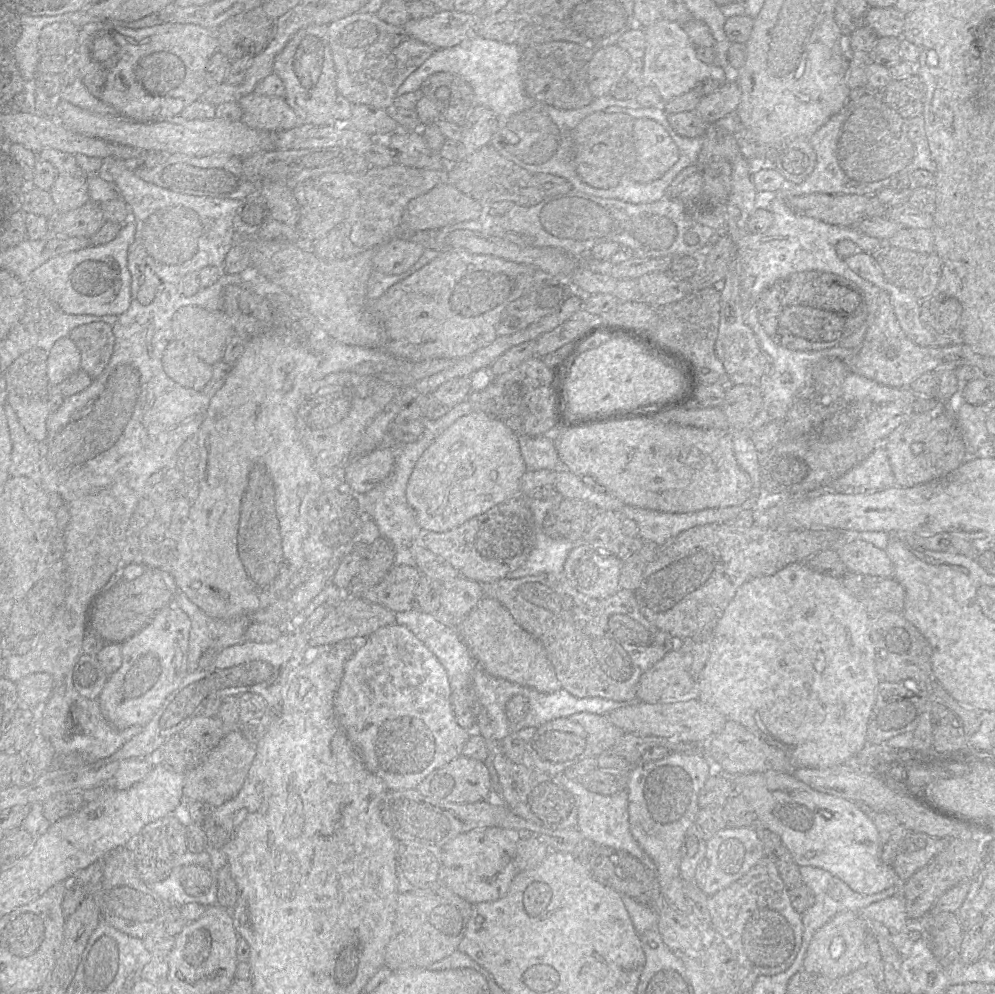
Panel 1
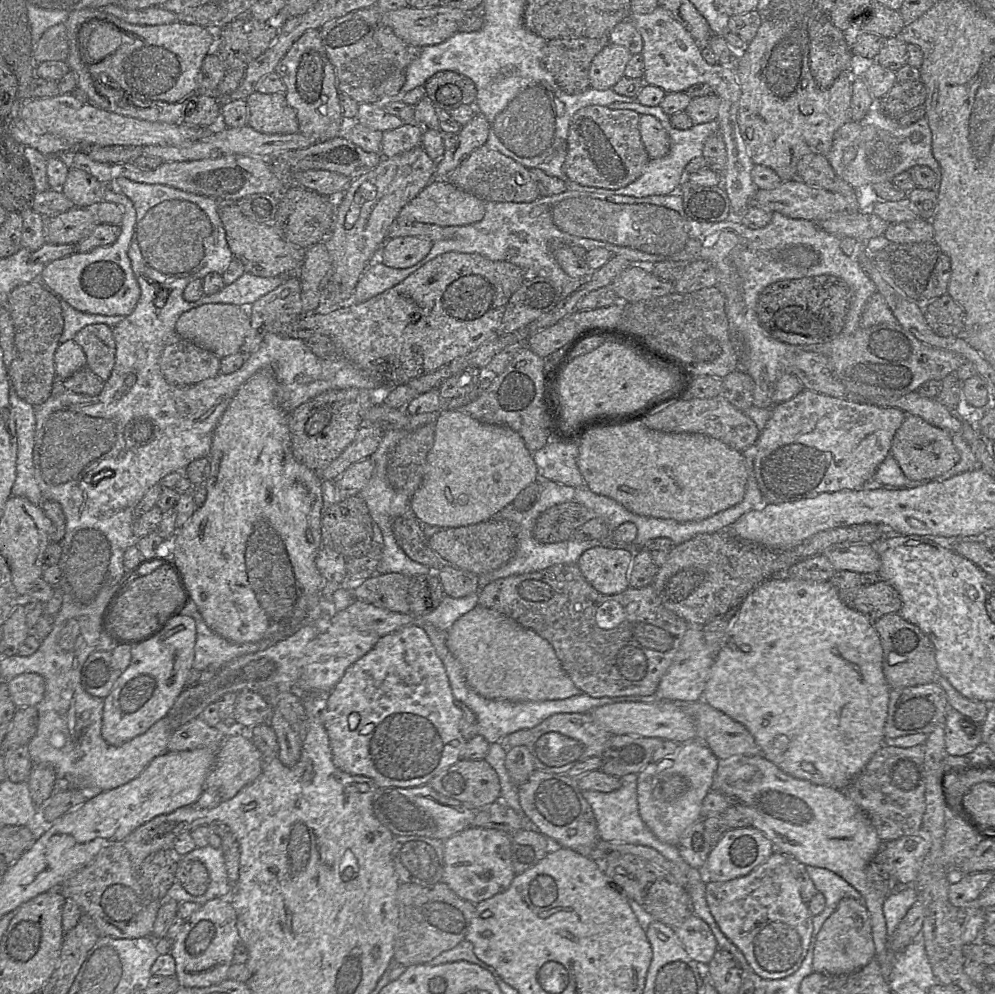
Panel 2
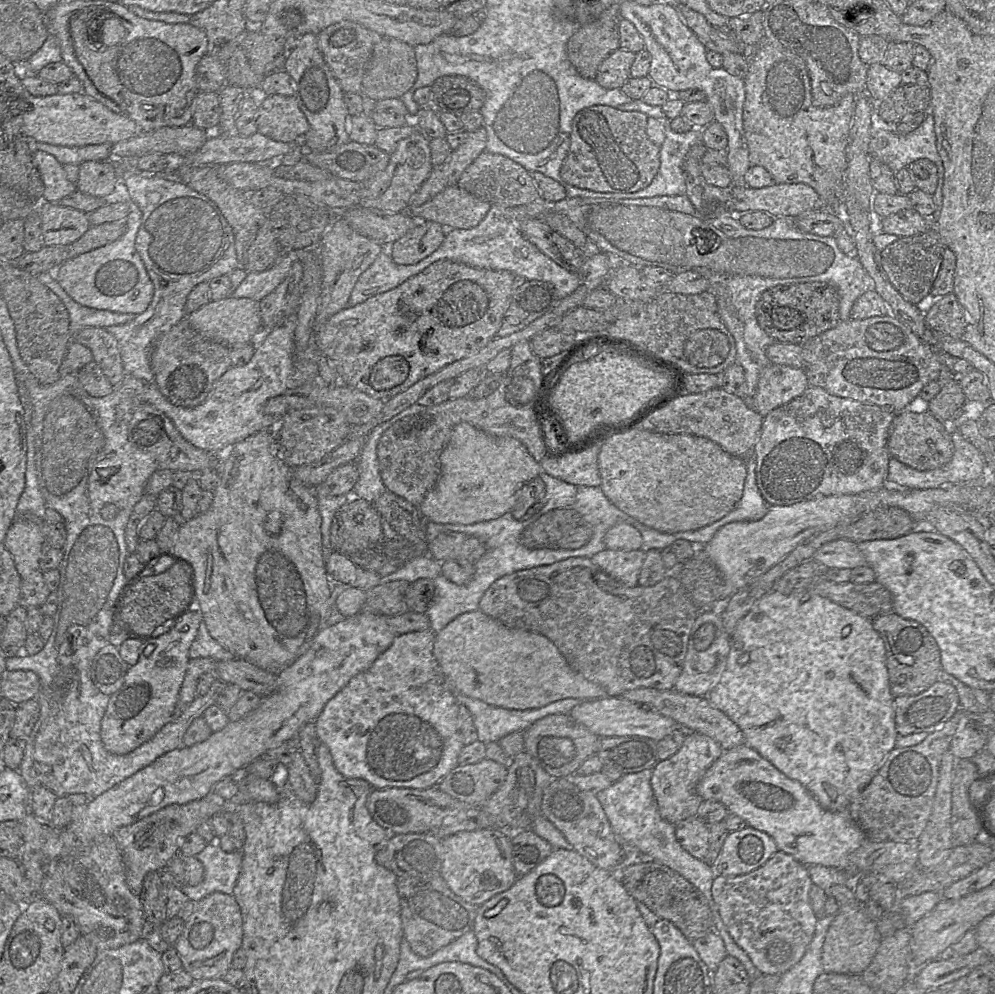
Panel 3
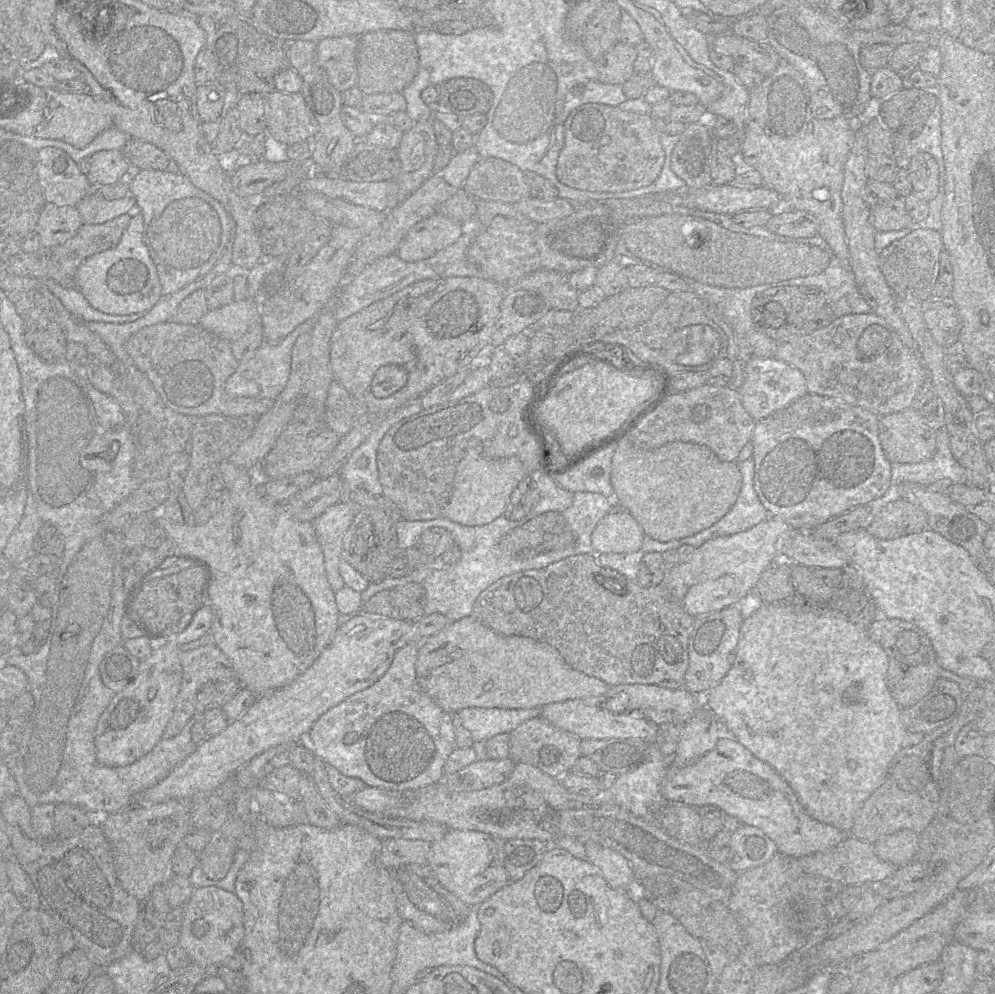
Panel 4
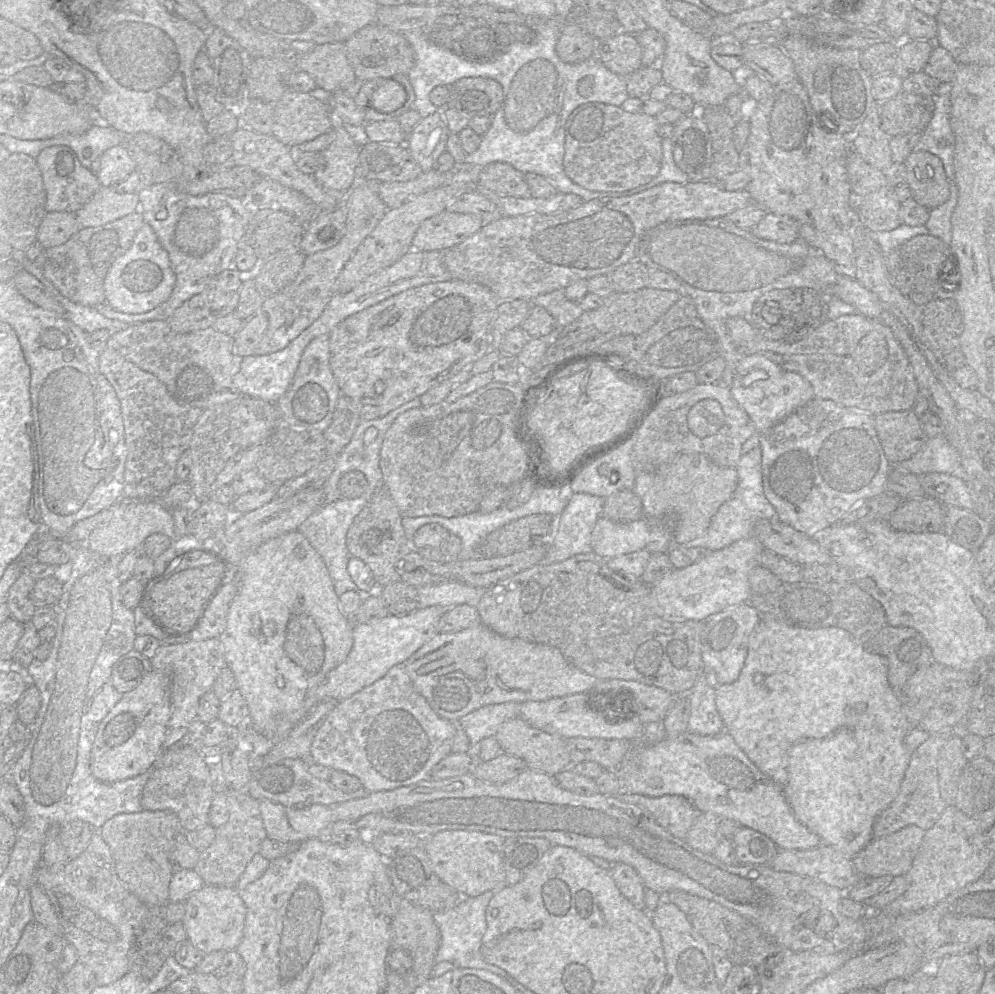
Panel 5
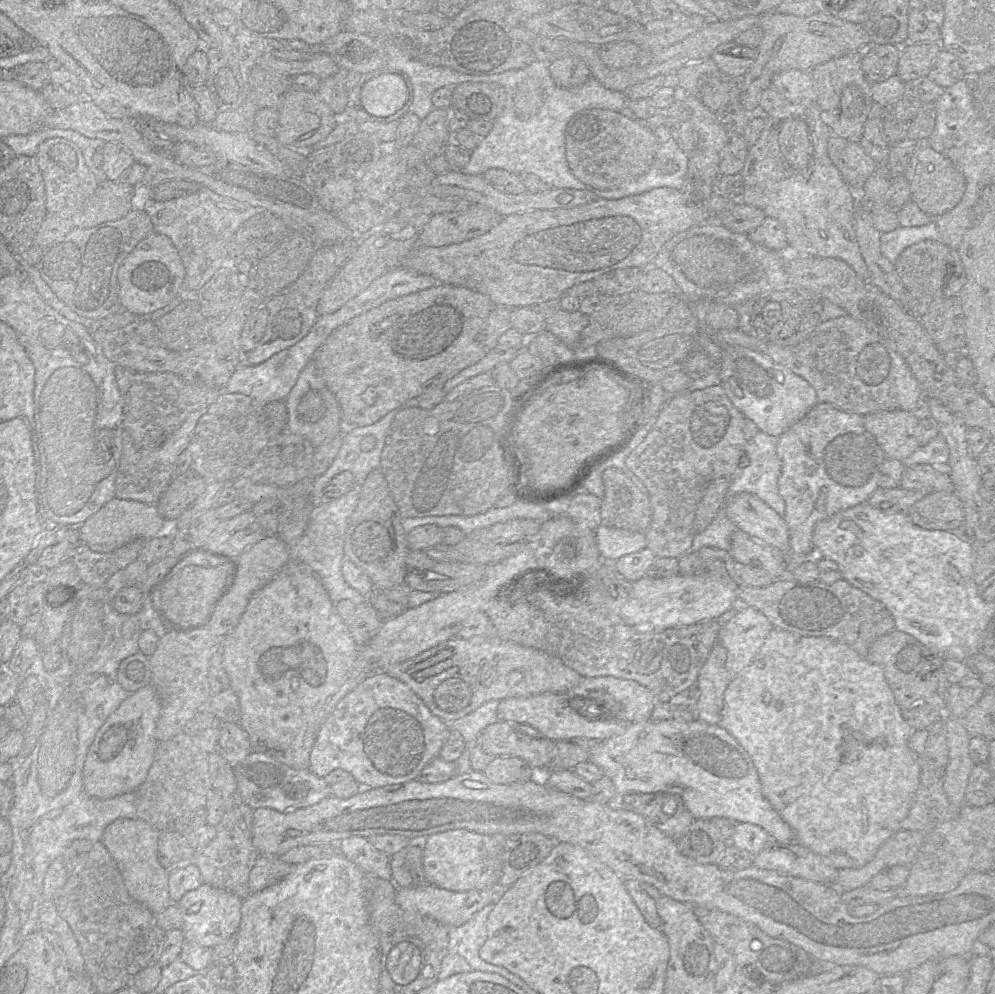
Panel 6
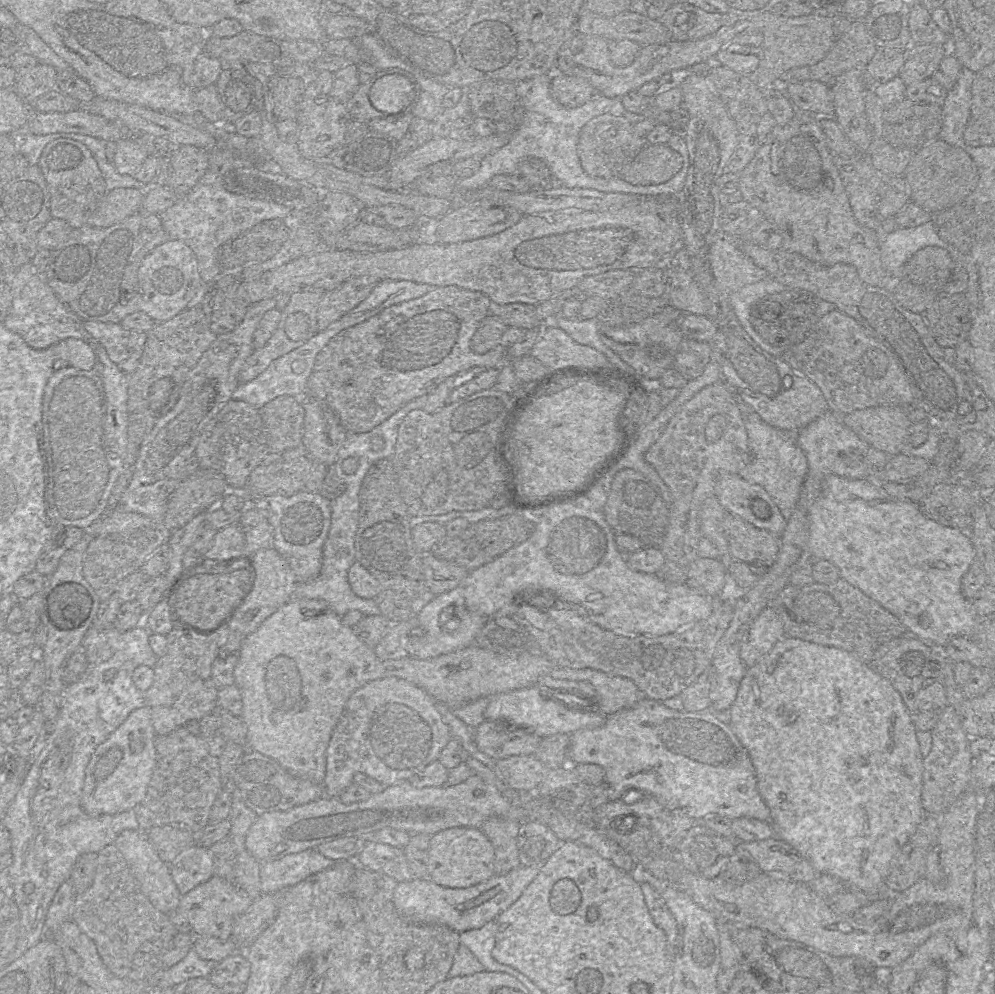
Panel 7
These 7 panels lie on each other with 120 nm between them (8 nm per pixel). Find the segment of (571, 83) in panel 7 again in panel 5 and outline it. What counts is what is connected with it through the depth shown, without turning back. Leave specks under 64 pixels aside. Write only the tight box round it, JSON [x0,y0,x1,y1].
[556,24,597,64]

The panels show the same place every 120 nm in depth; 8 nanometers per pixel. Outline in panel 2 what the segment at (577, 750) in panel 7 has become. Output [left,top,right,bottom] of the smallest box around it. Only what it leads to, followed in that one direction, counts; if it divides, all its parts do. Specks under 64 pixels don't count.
[712,754,888,958]

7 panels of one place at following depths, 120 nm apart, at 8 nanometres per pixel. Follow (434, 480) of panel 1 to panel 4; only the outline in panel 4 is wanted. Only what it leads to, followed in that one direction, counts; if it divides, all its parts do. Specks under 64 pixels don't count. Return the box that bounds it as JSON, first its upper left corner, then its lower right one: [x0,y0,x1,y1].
[443,439,527,526]

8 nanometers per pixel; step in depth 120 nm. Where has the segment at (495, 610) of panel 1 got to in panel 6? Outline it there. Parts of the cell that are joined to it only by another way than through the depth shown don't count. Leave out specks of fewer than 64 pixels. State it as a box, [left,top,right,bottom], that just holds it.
[377,636,582,724]

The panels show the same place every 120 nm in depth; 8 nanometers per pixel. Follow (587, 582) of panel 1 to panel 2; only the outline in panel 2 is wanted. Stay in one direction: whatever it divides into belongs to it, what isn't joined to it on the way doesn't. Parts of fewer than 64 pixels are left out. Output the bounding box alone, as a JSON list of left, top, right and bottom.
[576,546,634,595]

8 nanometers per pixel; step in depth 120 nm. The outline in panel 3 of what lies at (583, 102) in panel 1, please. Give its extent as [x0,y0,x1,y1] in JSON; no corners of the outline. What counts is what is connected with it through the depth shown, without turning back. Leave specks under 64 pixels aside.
[567,18,619,79]

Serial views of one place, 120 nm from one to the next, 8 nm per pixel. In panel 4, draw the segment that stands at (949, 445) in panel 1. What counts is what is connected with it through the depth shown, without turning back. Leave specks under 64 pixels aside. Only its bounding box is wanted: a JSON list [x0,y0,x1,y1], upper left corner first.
[879,408,937,463]

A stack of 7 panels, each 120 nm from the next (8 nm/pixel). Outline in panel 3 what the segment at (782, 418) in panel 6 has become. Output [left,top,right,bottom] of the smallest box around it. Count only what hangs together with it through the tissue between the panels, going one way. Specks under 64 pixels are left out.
[753,363,808,417]

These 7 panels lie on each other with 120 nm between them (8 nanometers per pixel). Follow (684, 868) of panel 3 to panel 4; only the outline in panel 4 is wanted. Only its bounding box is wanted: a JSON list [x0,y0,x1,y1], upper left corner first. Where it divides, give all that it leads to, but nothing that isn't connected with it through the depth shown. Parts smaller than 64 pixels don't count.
[604,744,668,821]

